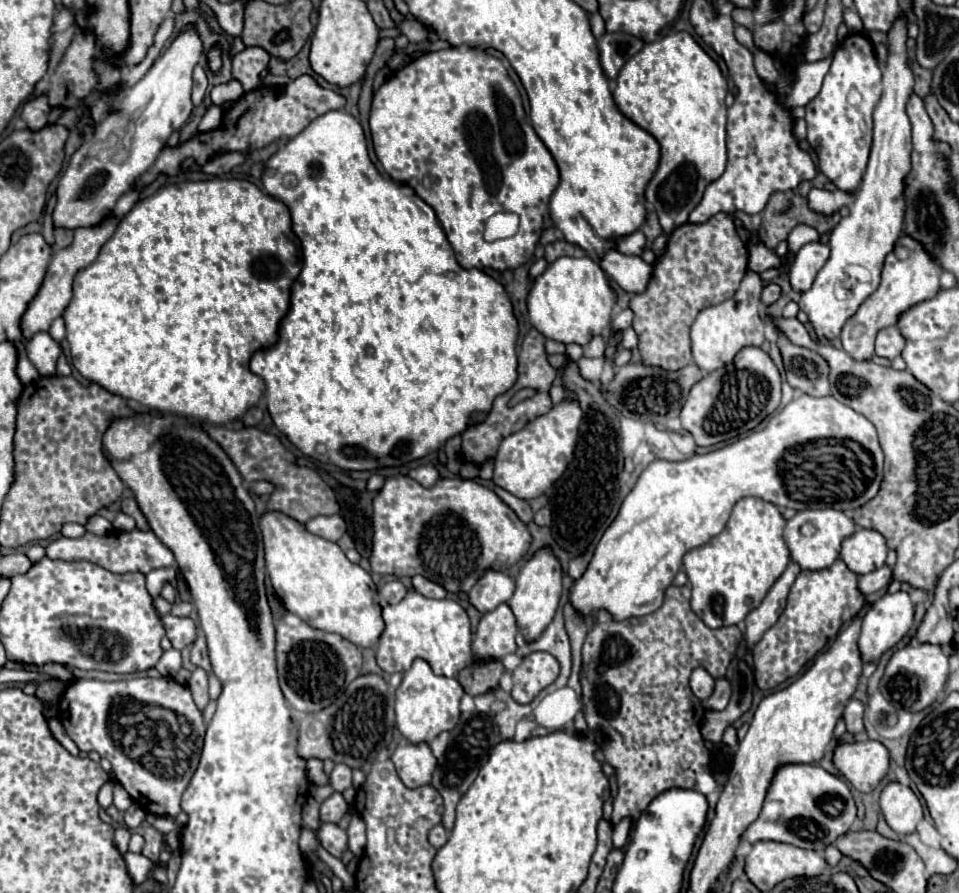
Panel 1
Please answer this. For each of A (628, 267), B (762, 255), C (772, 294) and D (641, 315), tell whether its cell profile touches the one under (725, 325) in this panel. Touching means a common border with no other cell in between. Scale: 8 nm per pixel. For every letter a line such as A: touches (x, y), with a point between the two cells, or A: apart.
A: apart
B: touches (754, 270)
C: touches (759, 296)
D: touches (708, 307)

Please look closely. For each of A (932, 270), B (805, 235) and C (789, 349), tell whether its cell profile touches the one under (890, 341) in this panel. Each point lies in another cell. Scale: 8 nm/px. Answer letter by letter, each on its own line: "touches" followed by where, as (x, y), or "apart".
A: touches (876, 334)
B: apart
C: apart

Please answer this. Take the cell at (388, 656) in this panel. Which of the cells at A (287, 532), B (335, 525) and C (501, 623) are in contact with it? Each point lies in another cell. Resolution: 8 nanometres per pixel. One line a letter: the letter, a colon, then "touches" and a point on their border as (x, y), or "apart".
A: touches (383, 625)
B: apart
C: touches (471, 646)

